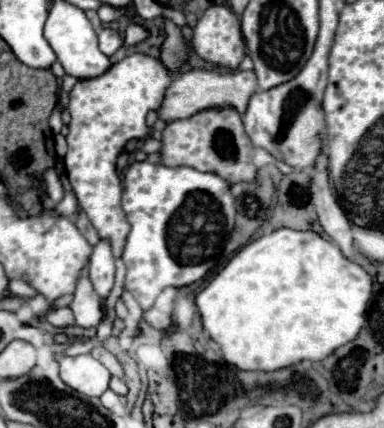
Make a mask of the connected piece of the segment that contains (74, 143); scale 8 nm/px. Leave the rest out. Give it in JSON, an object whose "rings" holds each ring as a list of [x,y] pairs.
{"rings":[[[132,54],[112,64],[112,68],[98,78],[78,80],[68,94],[68,112],[72,120],[68,124],[68,154],[64,158],[64,168],[80,208],[90,218],[98,236],[110,240],[114,258],[122,256],[130,232],[130,224],[120,206],[122,184],[116,174],[116,158],[130,138],[146,138],[146,114],[158,110],[166,84],[170,84],[170,74],[158,60],[146,54]]]}

